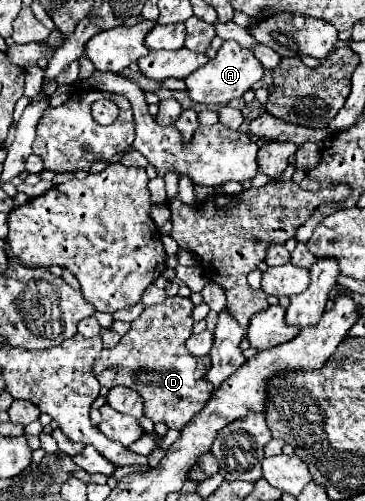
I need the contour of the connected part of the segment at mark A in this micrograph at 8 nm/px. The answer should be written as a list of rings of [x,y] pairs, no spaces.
[[[225,41],[221,45],[221,49],[217,51],[217,55],[213,59],[209,59],[207,65],[199,67],[197,71],[193,71],[187,77],[187,91],[189,97],[195,103],[207,103],[207,105],[223,105],[235,97],[243,97],[243,93],[253,87],[253,83],[261,81],[265,75],[263,65],[259,63],[259,59],[253,55],[251,49],[243,49],[237,41]]]

